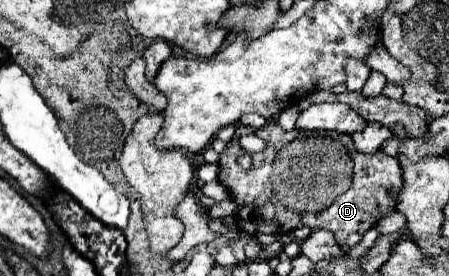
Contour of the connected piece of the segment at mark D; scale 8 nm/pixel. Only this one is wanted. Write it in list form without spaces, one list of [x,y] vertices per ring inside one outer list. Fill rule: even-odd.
[[[272,121],[256,131],[266,141],[264,151],[252,153],[252,167],[242,169],[236,157],[244,153],[238,143],[244,133],[250,133],[250,127],[238,125],[226,153],[220,155],[218,181],[234,195],[238,203],[236,221],[246,233],[280,235],[308,225],[310,229],[332,231],[340,247],[354,247],[368,229],[396,209],[404,185],[402,167],[396,157],[384,155],[384,151],[372,155],[358,153],[352,137],[338,131],[316,133],[318,137],[324,135],[324,155],[278,155],[284,145],[300,139],[304,133],[298,129],[284,131]]]

